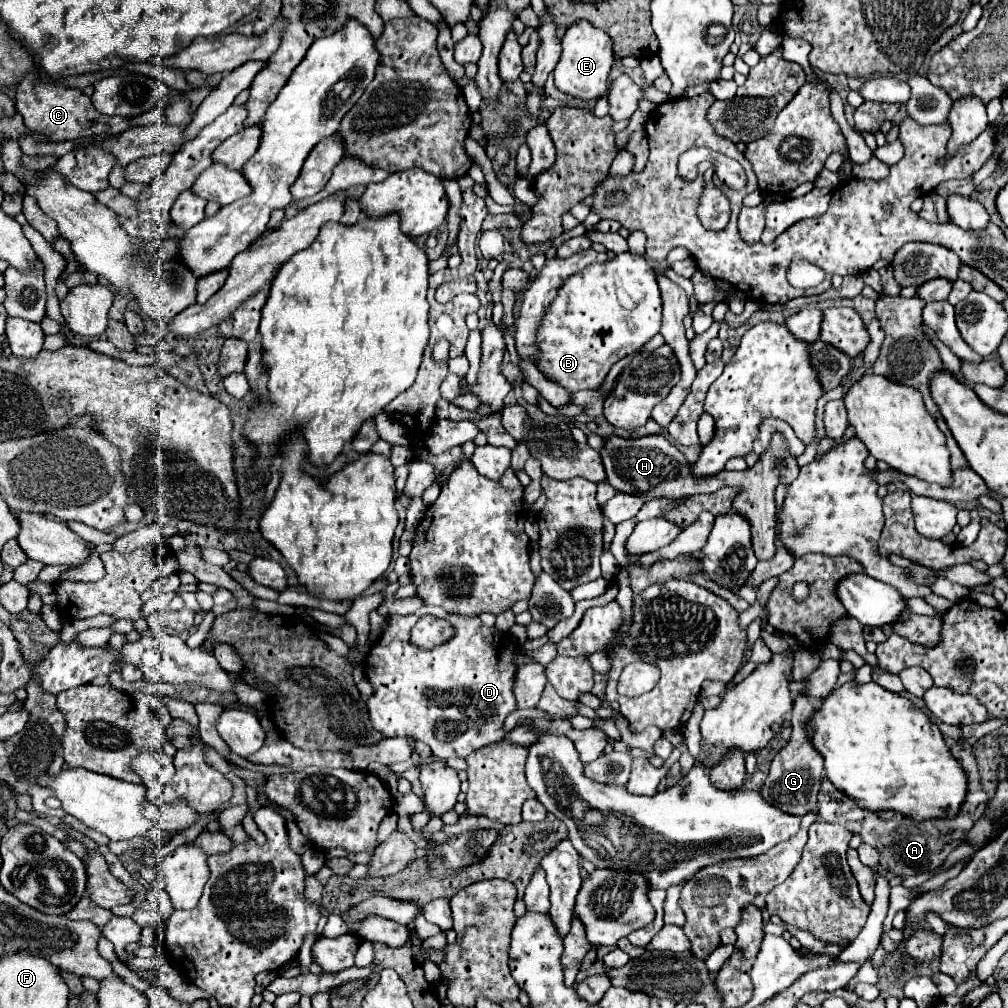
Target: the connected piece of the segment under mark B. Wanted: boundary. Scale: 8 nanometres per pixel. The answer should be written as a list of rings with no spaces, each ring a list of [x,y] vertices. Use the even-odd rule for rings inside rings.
[[[634,253],[614,255],[564,281],[536,331],[536,367],[570,393],[596,389],[616,361],[642,349],[660,331],[660,323],[660,289],[648,261]]]

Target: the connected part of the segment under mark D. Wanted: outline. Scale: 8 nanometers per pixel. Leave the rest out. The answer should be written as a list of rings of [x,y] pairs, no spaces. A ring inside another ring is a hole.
[[[422,605],[414,615],[392,615],[390,619],[392,621],[388,629],[372,645],[364,665],[366,677],[376,689],[376,693],[368,699],[368,711],[374,729],[378,729],[386,737],[414,737],[416,741],[424,741],[426,745],[430,745],[432,753],[438,759],[468,757],[472,751],[504,739],[504,719],[516,709],[516,697],[512,689],[518,669],[516,655],[520,649],[516,647],[516,643],[512,643],[512,639],[508,639],[508,633],[502,633],[496,627],[482,625],[478,617],[454,615],[436,605]],[[424,615],[434,615],[450,621],[456,627],[454,639],[432,651],[410,645],[410,629]]]

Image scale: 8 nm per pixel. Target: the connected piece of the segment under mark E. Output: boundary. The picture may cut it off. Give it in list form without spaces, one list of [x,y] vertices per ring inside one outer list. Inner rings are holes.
[[[580,21],[568,27],[562,39],[562,57],[554,69],[554,83],[562,93],[568,93],[582,101],[600,99],[608,95],[612,65],[614,65],[612,39],[604,35],[604,31],[600,31],[598,27]]]

